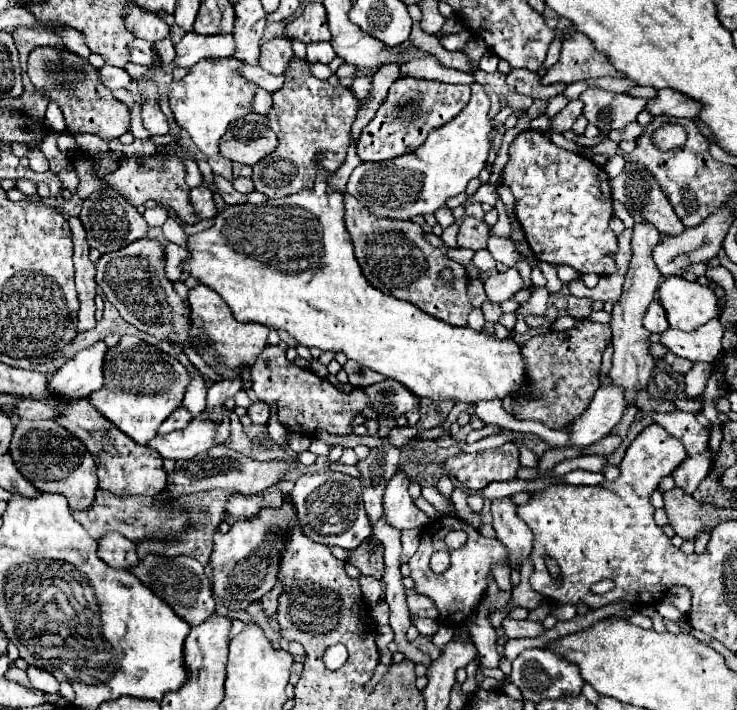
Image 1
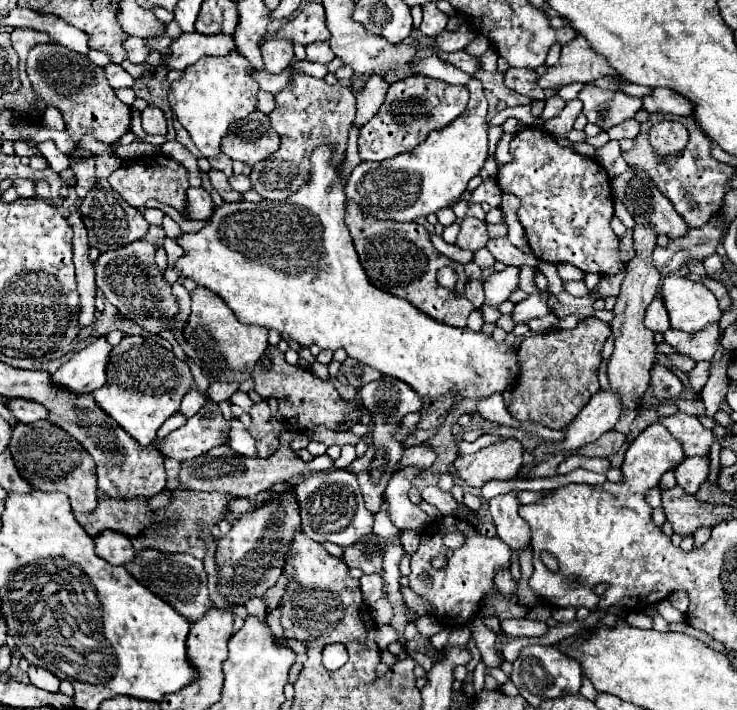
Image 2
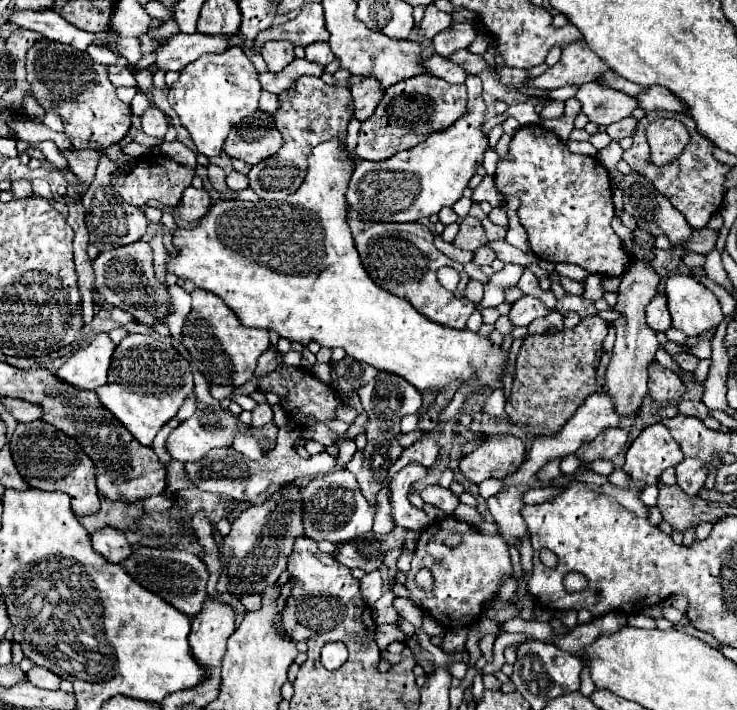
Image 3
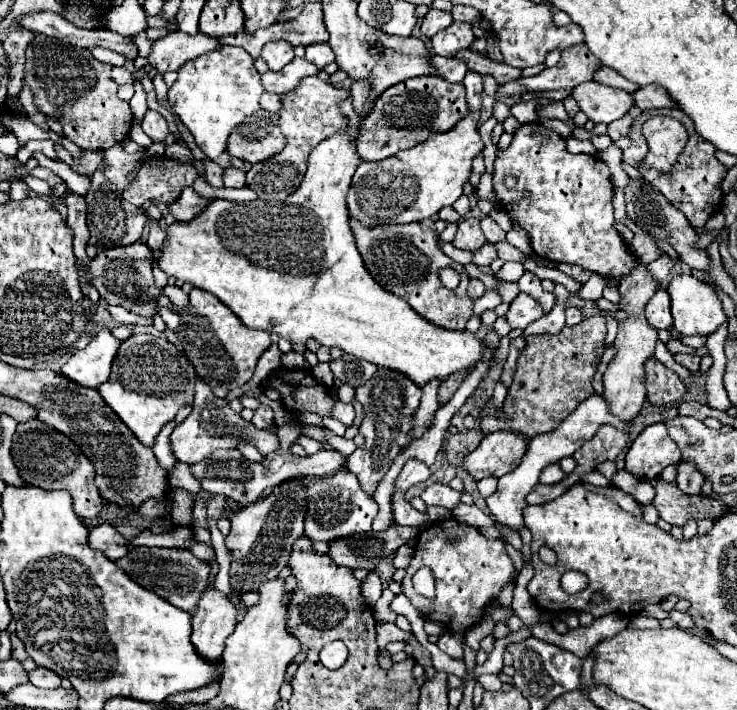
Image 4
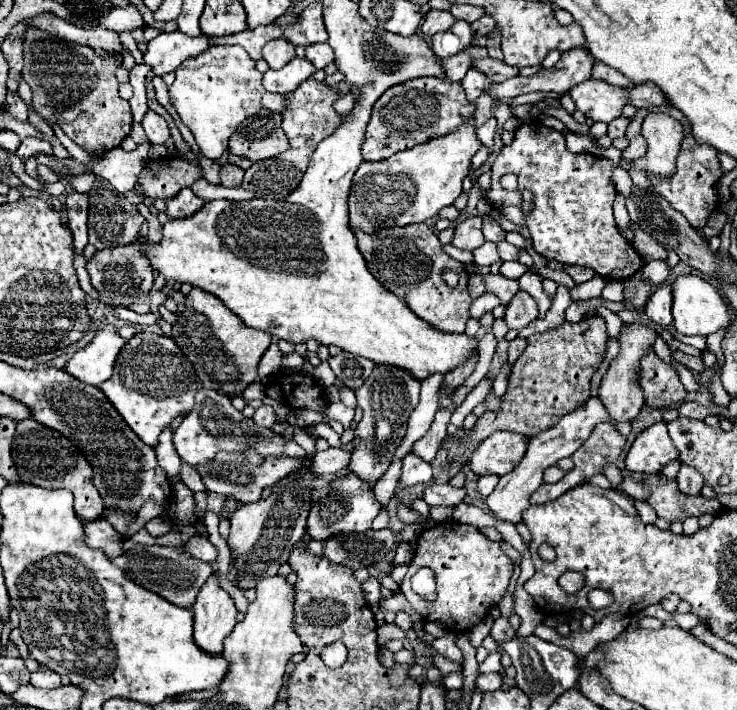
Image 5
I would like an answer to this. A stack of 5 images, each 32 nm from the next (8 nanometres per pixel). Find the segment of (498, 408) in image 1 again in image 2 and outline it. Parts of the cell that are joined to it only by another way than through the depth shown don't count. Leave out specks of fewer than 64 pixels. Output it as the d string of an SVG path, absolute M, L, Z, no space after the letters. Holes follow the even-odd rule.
M494 394L494 396L490 396L490 398L480 400L476 412L478 412L484 420L488 420L488 422L524 430L524 422L518 422L518 420L514 420L514 418L508 414L508 410L506 410L506 406L504 406L502 394Z

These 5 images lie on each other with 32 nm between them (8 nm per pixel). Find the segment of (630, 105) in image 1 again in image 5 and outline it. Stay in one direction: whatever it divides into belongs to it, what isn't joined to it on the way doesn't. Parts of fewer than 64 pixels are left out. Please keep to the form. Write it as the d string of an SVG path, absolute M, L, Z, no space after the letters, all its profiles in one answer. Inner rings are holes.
M586 80L570 90L578 110L582 110L594 122L612 122L622 116L622 108L628 104L628 92L614 88L602 80Z

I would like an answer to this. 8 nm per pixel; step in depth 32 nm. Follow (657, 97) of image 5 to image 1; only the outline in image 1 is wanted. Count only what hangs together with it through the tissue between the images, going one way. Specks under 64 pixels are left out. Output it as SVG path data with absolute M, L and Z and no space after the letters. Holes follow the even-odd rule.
M662 88L662 90L658 90L656 100L648 100L646 110L654 116L674 116L674 118L696 120L702 110L702 104L690 100L688 96L684 96L676 90Z

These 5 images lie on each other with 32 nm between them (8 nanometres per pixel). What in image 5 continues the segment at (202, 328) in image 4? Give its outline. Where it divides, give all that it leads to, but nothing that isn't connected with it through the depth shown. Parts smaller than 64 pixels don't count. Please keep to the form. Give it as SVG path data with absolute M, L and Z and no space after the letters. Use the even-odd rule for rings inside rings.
M192 288L184 304L178 306L178 322L172 328L176 344L194 364L200 382L206 388L222 390L228 396L240 396L256 378L256 368L262 354L270 346L270 334L244 326L244 322L230 312L216 296L200 288Z

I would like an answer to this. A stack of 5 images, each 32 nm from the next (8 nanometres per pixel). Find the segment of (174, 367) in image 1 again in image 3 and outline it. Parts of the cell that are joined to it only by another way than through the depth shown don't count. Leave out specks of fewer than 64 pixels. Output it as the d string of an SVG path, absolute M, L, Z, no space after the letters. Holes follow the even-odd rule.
M130 334L126 336L112 354L110 382L96 388L96 396L100 404L124 424L124 428L142 444L150 446L156 432L176 416L184 398L194 392L194 380L190 364L184 356L180 356L172 346L164 344L156 336Z

